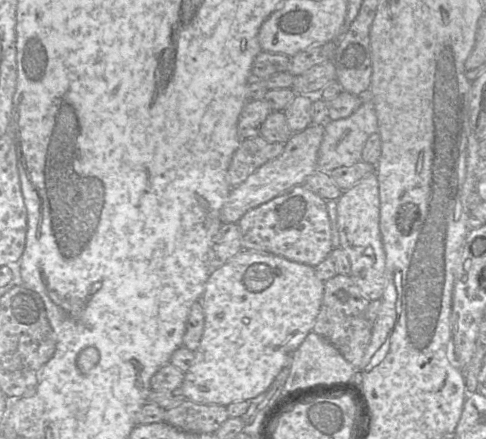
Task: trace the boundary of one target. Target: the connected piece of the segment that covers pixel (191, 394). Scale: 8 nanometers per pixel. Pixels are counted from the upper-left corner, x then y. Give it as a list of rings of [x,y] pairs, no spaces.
[[[242,250],[212,270],[200,298],[205,314],[203,335],[180,392],[191,402],[227,407],[234,402],[250,401],[266,391],[313,330],[323,293],[324,282],[317,278],[314,267],[273,254]]]

